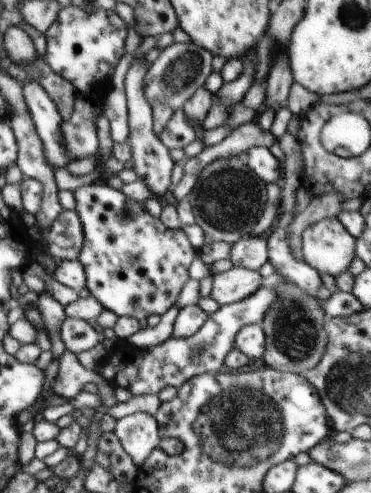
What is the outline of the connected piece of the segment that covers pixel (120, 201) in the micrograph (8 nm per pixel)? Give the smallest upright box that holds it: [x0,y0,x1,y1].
[73,179,198,321]

